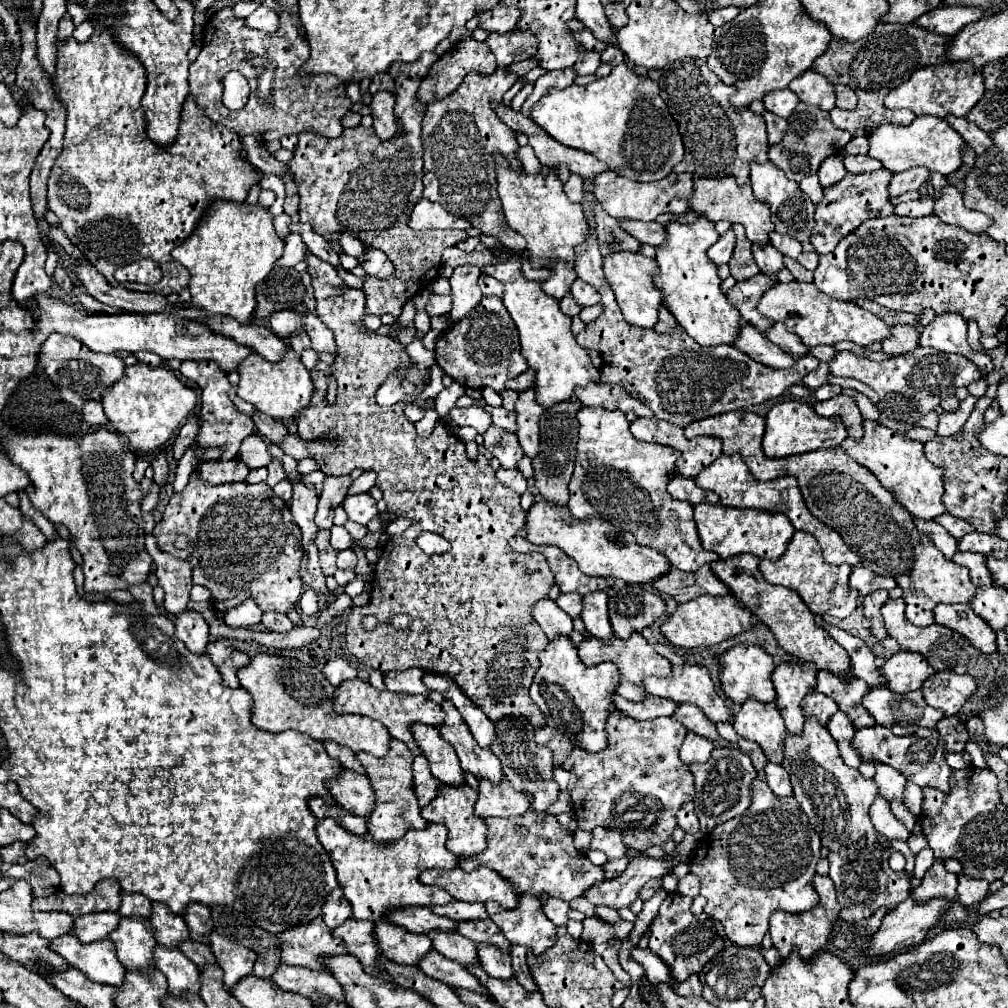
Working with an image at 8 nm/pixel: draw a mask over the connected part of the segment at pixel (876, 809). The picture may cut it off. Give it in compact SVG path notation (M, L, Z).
M877 796L875 804L871 806L871 822L879 834L883 834L887 840L903 840L907 842L909 830L893 816L893 812L887 806L887 800Z

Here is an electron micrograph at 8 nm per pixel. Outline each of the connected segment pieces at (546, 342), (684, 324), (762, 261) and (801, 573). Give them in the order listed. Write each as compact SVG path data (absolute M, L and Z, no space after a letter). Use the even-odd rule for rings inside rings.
M515 258L501 260L495 266L483 268L485 274L497 278L499 282L511 282L513 288L505 288L503 304L509 310L521 340L521 354L525 356L529 368L535 370L535 400L543 408L551 408L559 402L571 402L575 398L577 388L587 388L591 382L599 380L599 370L591 364L589 354L575 342L571 334L571 318L565 316L551 296L545 296L541 290L541 282L529 282L521 276L521 264Z
M699 216L697 222L693 224L681 224L681 222L669 222L667 224L667 242L657 248L657 264L659 264L659 274L655 276L657 288L663 292L665 306L669 312L677 318L679 326L701 346L715 346L715 344L733 344L739 336L739 326L741 326L741 316L731 308L727 302L725 294L721 292L721 278L717 276L717 266L711 262L707 256L707 248L715 244L719 238L715 224L707 220L705 216Z
M753 244L753 256L755 256L755 262L757 262L761 274L777 280L777 272L783 268L783 256L771 244L767 244L767 246Z
M797 530L793 534L789 548L785 550L785 554L779 560L775 560L775 562L761 560L759 570L769 584L779 584L779 586L795 590L803 598L803 602L809 606L809 610L817 616L829 614L835 618L847 618L857 608L859 594L849 588L851 566L849 564L841 564L841 566L825 564L825 560L821 558L817 540L803 530Z

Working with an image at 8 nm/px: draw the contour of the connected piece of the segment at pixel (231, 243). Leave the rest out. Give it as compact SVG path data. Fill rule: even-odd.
M217 202L199 222L195 234L173 250L173 258L181 262L191 278L191 306L203 312L231 316L241 324L255 318L255 288L271 272L283 254L283 240L273 228L273 218L263 206Z

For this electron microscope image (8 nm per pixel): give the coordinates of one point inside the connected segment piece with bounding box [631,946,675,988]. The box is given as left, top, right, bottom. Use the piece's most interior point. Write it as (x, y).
(657, 973)

